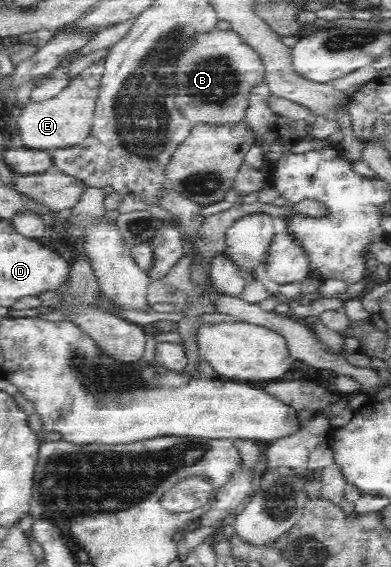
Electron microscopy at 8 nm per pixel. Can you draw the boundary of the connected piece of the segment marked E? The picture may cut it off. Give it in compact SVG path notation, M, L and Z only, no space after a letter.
M105 58L90 63L69 85L55 97L42 102L30 101L17 119L20 130L20 143L32 151L53 152L58 149L72 148L90 136L98 84L105 71Z

